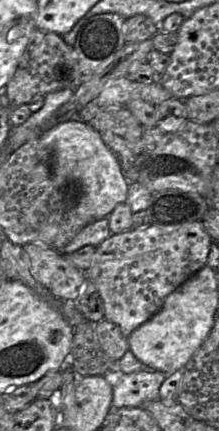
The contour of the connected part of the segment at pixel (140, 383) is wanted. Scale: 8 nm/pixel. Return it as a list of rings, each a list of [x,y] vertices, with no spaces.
[[[155,370],[123,374],[113,385],[111,409],[141,407],[159,398],[159,389],[168,375]]]

